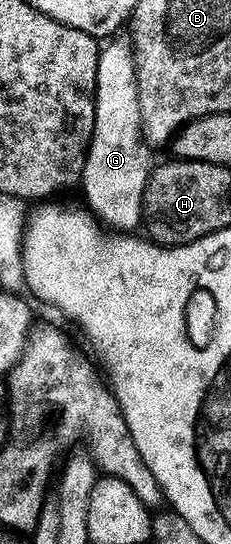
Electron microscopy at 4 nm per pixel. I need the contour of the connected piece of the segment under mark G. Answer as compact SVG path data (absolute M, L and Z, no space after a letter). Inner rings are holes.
M113 37L107 43L109 46L105 45L101 49L98 60L96 120L92 143L88 146L88 160L84 165L82 191L87 209L105 227L113 226L110 228L116 232L132 232L142 222L144 193L154 169L154 161L153 151L145 141L140 125L136 60L132 57L132 43L127 37L120 37Z

